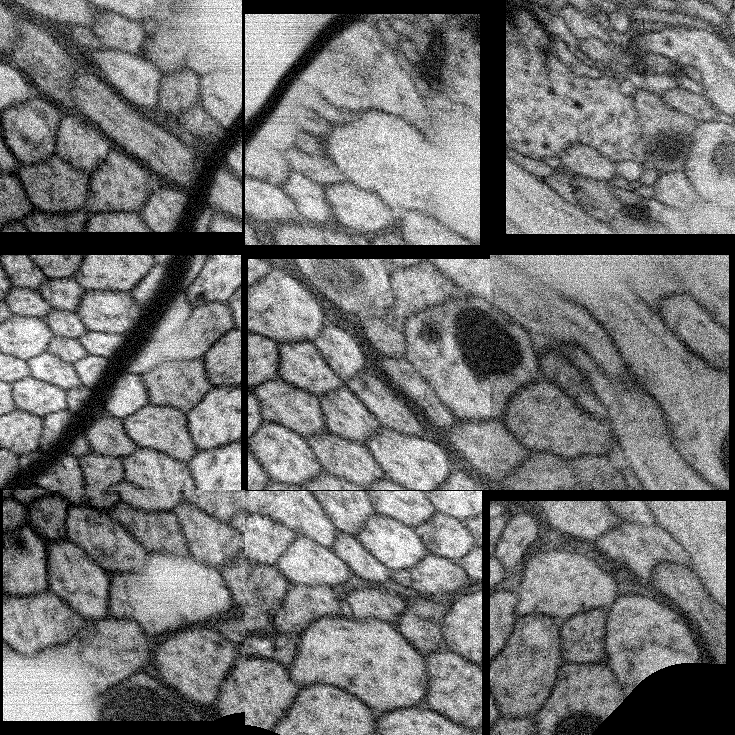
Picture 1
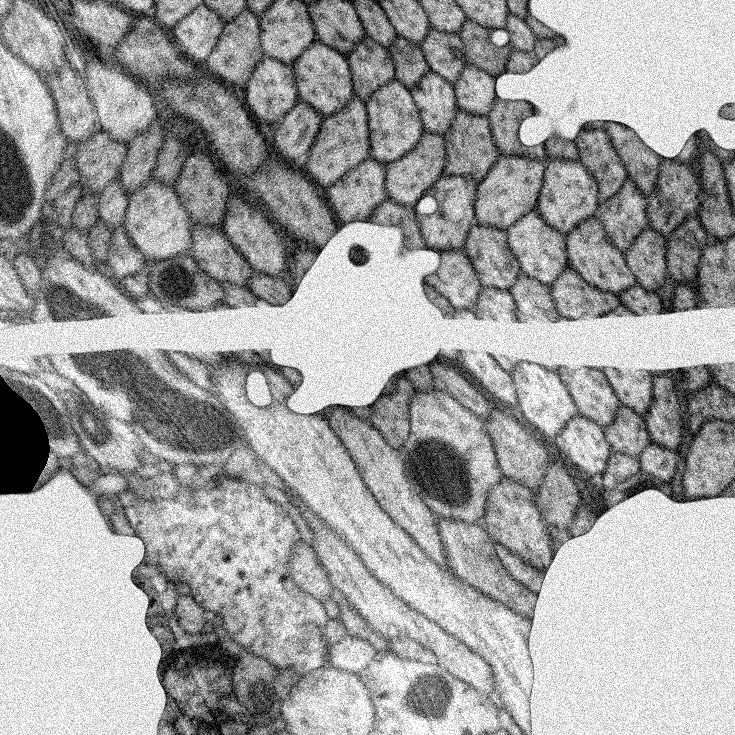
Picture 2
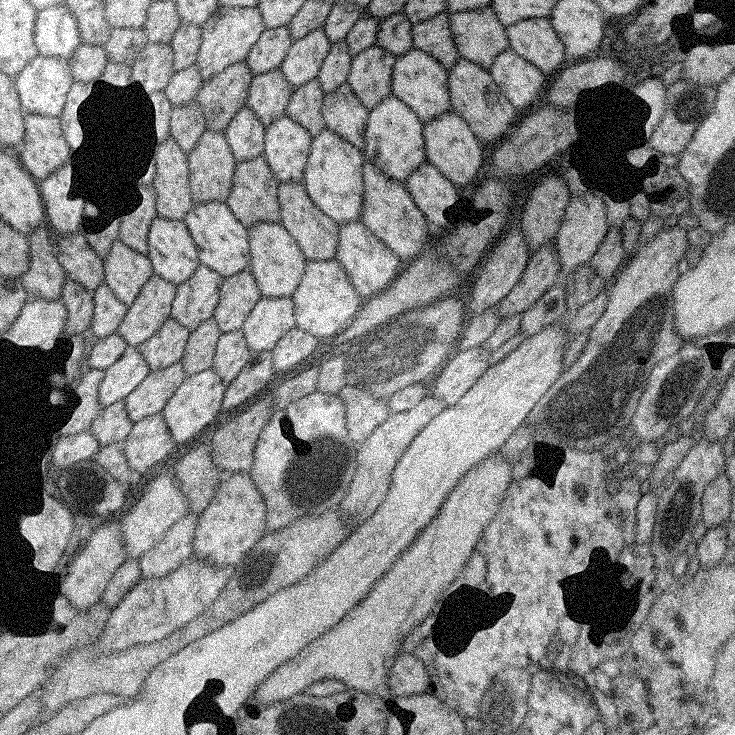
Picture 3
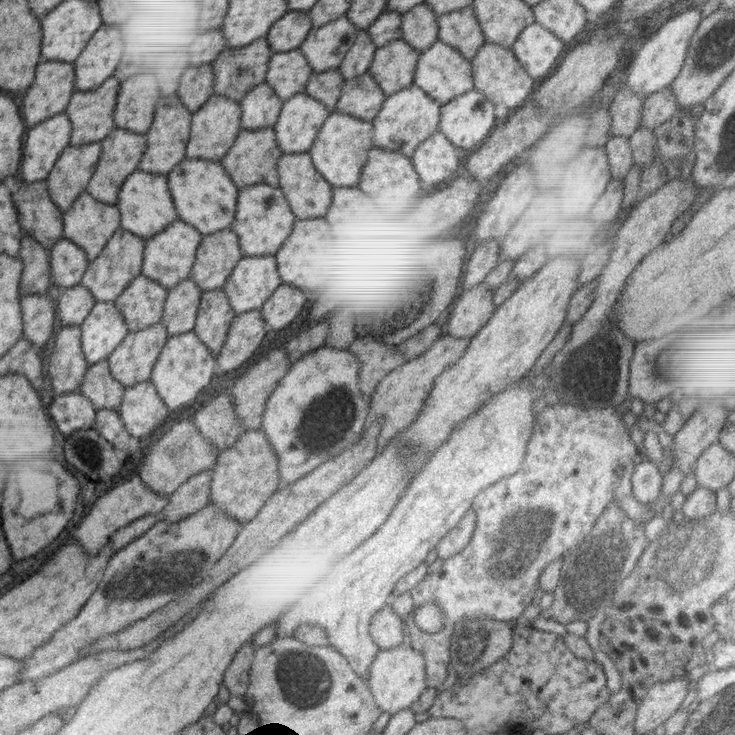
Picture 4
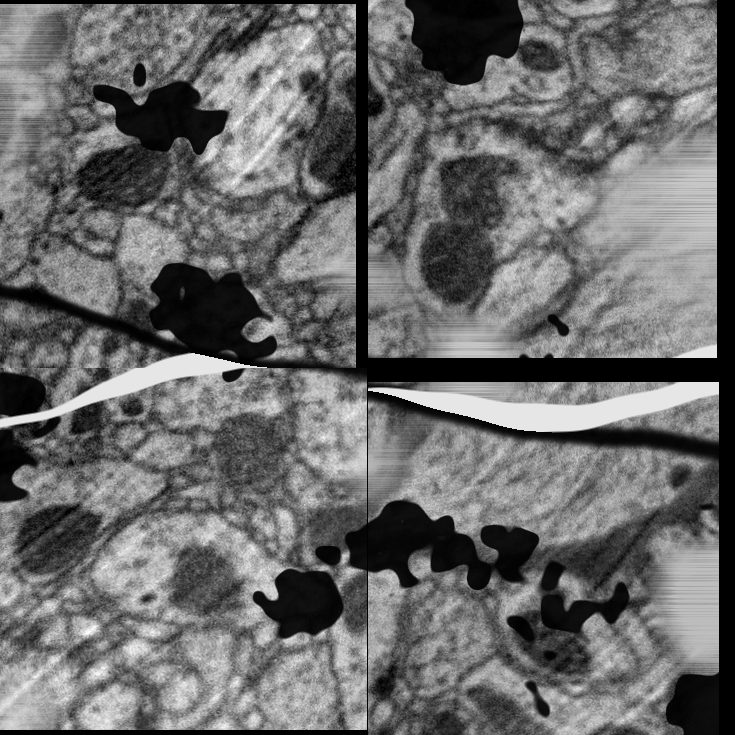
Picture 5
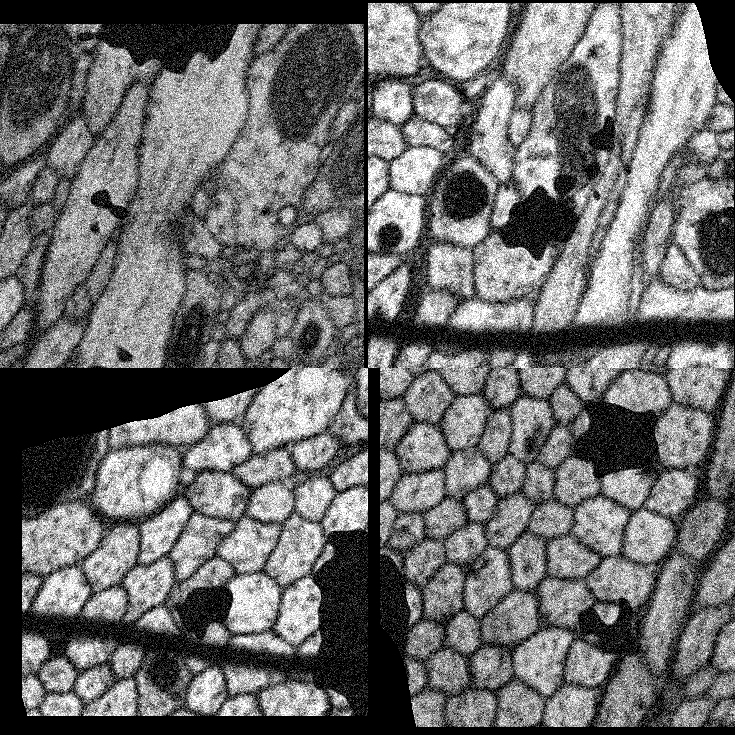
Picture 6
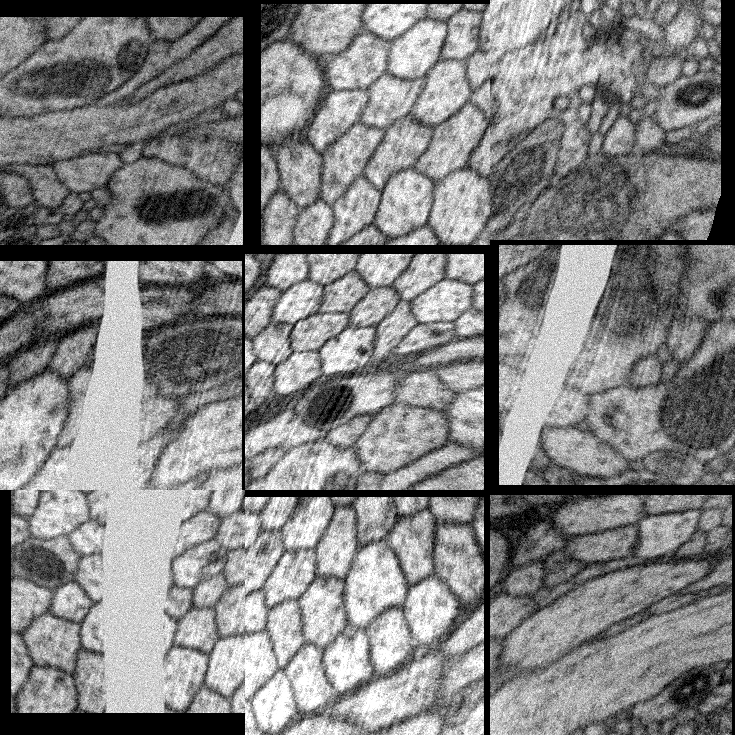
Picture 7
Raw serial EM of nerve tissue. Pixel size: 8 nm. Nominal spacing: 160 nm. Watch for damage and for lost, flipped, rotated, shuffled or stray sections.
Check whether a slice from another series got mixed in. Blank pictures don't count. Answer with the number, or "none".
5

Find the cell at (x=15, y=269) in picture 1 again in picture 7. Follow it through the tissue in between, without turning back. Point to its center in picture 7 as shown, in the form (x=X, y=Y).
(x=292, y=574)

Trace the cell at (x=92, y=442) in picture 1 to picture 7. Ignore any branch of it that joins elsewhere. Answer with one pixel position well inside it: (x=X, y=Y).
(x=489, y=96)

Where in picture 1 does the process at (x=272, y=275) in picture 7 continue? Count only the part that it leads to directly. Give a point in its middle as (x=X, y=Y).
(x=360, y=562)

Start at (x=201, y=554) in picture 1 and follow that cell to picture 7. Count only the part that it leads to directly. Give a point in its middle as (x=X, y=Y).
(x=348, y=158)

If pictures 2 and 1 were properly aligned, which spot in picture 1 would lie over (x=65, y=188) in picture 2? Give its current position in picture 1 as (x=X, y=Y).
(x=161, y=15)

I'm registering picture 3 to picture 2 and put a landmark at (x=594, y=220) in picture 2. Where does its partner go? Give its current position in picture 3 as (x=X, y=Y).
(x=161, y=268)

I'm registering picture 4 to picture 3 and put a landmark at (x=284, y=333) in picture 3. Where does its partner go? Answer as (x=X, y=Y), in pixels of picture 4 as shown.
(x=281, y=291)

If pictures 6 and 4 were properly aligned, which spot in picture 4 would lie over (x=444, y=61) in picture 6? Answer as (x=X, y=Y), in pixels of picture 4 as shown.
(x=47, y=477)

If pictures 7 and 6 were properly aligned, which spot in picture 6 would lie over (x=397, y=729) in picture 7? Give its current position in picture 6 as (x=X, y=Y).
(x=669, y=657)

